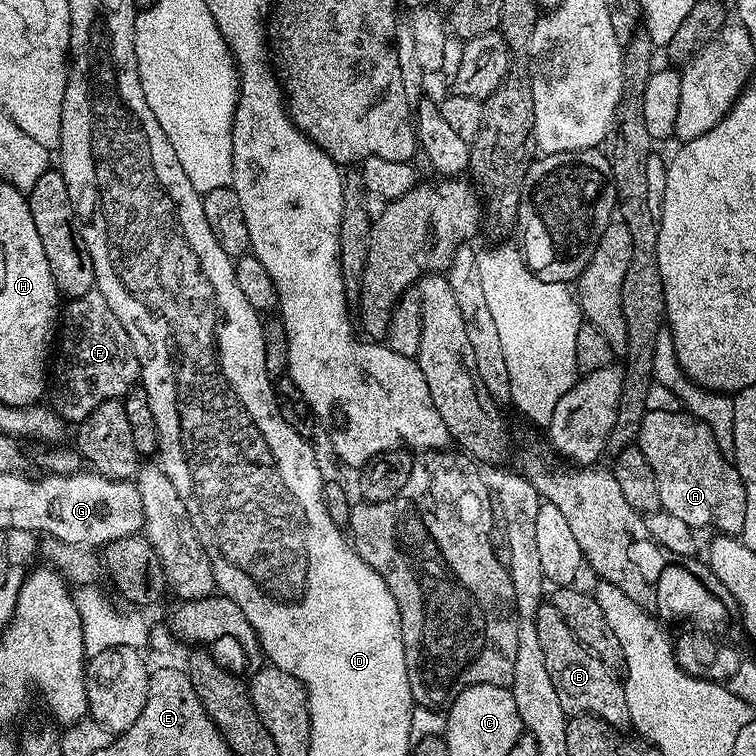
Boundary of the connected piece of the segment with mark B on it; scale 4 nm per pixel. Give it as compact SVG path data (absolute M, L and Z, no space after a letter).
M541 603L536 612L536 629L542 655L546 657L546 671L554 682L554 691L558 693L558 702L565 714L569 717L597 716L611 728L623 729L630 721L630 710L626 706L621 677L582 647L552 603Z

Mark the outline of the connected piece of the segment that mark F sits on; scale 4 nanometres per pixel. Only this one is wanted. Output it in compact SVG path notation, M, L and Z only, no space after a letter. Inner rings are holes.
M98 291L82 294L82 298L74 298L62 308L62 319L58 324L58 356L60 361L54 364L54 379L50 384L50 407L61 420L79 422L85 420L91 412L104 400L122 398L131 388L137 387L140 379L140 364L136 360L136 351L130 342L130 334L118 322L118 314L106 306L106 298Z

